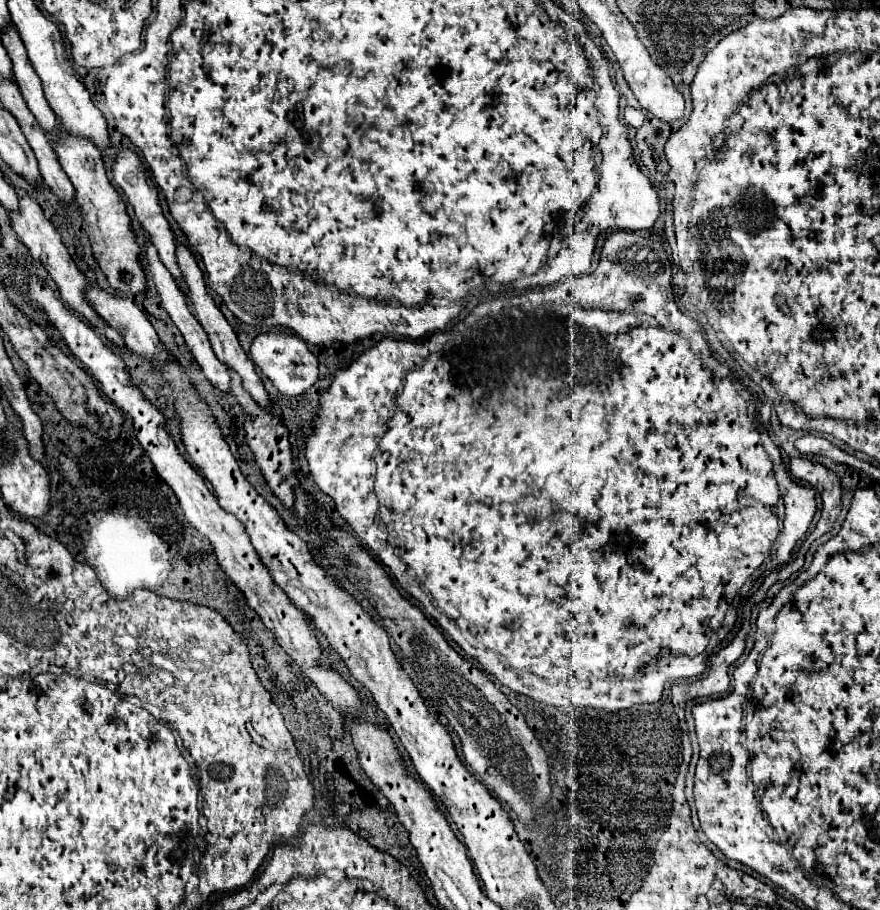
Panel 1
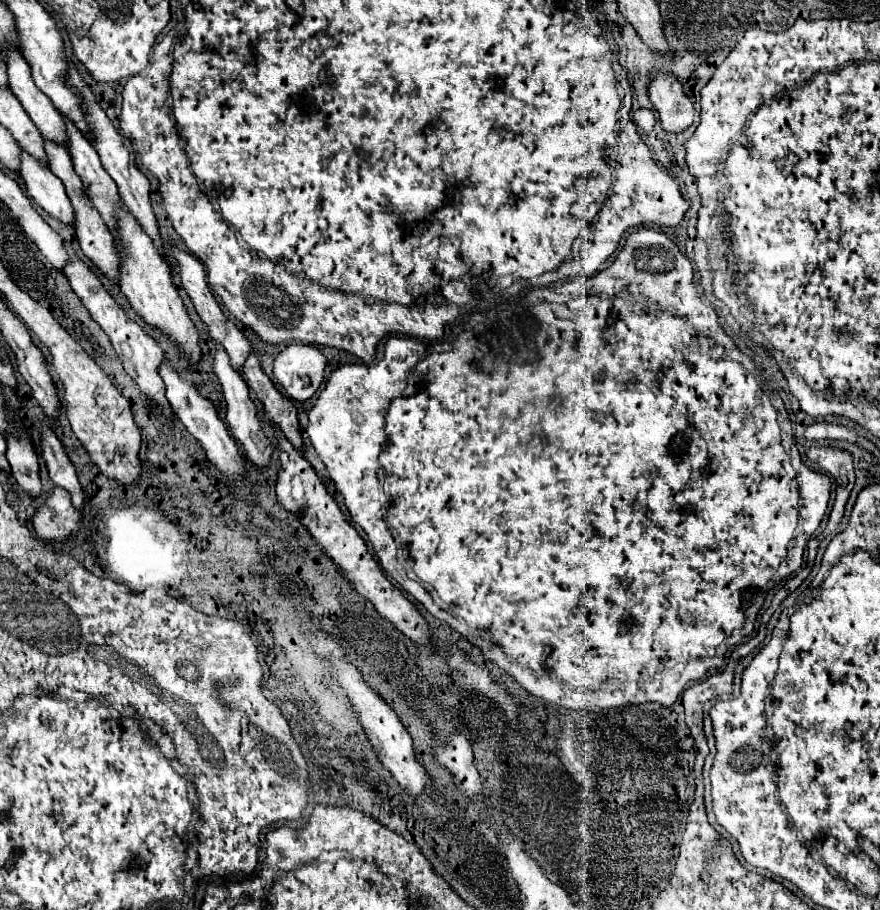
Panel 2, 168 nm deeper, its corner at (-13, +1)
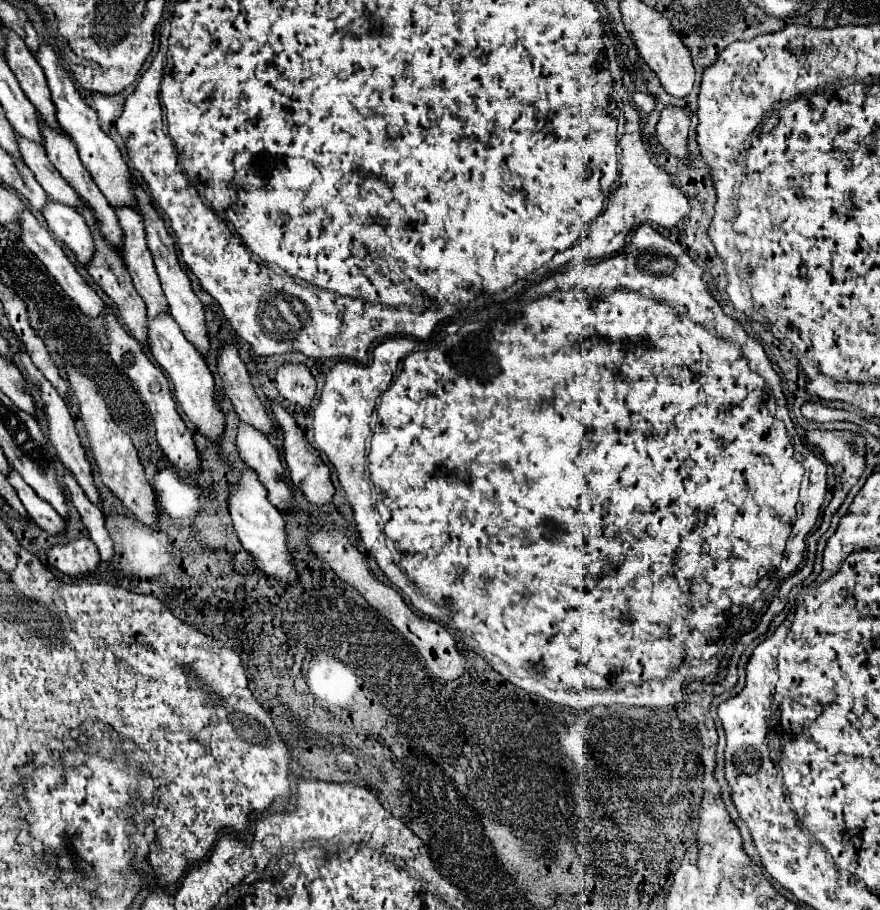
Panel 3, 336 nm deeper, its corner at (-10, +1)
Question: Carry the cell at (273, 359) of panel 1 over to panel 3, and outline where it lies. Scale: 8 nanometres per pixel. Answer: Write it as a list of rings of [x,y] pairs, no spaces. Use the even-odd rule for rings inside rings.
[[[283,364],[277,370],[277,390],[291,404],[311,406],[315,400],[315,378],[303,364]]]

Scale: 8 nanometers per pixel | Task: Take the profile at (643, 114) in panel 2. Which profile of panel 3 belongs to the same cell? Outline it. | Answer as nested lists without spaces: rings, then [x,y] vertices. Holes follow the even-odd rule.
[[[635,92],[633,94],[633,104],[643,114],[649,114],[649,112],[655,110],[655,100],[649,94],[643,94],[643,92]]]

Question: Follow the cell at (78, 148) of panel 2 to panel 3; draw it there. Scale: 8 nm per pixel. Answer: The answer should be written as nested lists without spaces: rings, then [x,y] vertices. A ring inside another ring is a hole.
[[[117,208],[115,212],[117,212],[119,224],[125,232],[125,242],[123,242],[123,252],[121,252],[123,262],[127,264],[135,290],[147,304],[147,318],[155,318],[169,306],[163,296],[159,276],[155,272],[151,252],[147,248],[147,240],[143,236],[143,220],[131,208]]]

